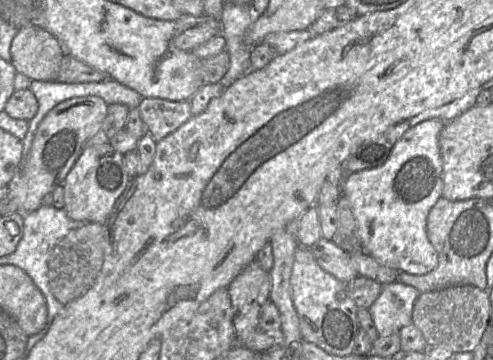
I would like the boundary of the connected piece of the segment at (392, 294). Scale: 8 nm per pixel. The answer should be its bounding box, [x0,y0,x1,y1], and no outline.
[368,282,420,336]

